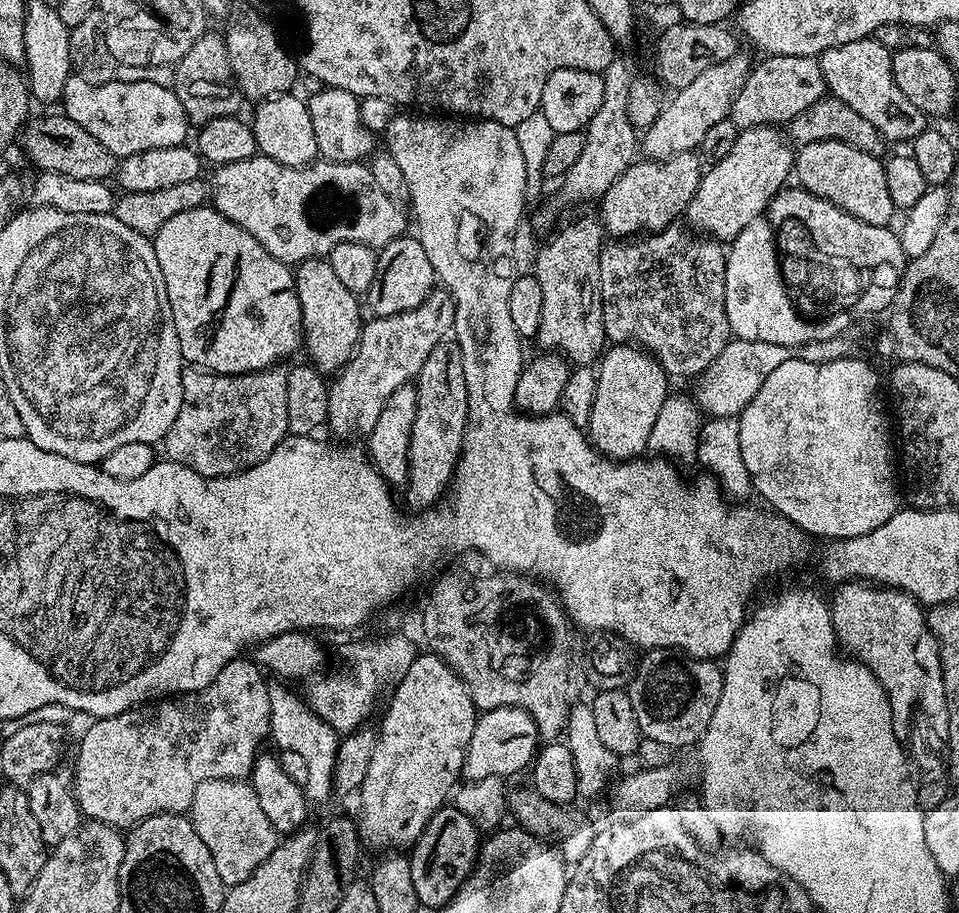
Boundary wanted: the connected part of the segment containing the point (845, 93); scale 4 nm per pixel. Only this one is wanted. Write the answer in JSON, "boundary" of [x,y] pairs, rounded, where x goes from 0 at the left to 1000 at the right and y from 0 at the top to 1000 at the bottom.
{"boundary":[[[912,42],[882,46],[878,50],[870,50],[856,57],[853,65],[857,85],[863,91],[863,101],[873,105],[886,120],[899,125],[899,129],[922,149],[923,154],[943,153],[950,156],[954,149],[961,147],[966,139],[966,128],[941,99],[936,99],[936,90],[932,90],[930,80],[930,59],[928,54],[920,50]]]}

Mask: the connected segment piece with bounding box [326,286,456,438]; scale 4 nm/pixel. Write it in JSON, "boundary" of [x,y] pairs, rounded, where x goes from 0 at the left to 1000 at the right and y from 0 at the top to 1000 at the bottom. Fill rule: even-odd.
{"boundary":[[[456,313],[449,322],[432,340],[425,340],[419,344],[410,346],[393,346],[385,349],[376,358],[375,372],[368,383],[367,390],[361,395],[359,402],[349,409],[342,426],[342,462],[341,472],[346,472],[350,478],[375,478],[383,479],[390,471],[394,462],[394,453],[398,453],[398,445],[403,445],[403,436],[411,432],[420,421],[430,421],[434,412],[440,405],[440,396],[448,392],[448,383],[457,379],[471,364],[471,354],[474,331],[471,330],[471,321],[466,314]]]}

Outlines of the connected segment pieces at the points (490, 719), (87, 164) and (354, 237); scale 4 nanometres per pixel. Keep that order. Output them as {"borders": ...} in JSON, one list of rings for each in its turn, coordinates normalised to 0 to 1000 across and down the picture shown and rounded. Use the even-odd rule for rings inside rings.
{"borders":[[[[516,775],[501,780],[496,785],[494,804],[490,804],[490,817],[484,831],[482,847],[485,855],[519,850],[531,852],[554,838],[561,823],[559,792],[543,775]]],[[[66,125],[30,130],[23,141],[25,166],[39,180],[42,188],[59,188],[73,195],[87,197],[113,197],[122,187],[123,175],[102,156],[102,151],[90,147],[81,134]]],[[[265,170],[260,175],[252,177],[240,177],[239,180],[230,180],[224,185],[225,188],[219,196],[219,219],[225,231],[230,232],[240,243],[244,243],[252,252],[257,252],[257,256],[261,256],[265,261],[269,261],[269,265],[282,278],[286,278],[286,283],[290,283],[296,289],[308,291],[317,285],[327,285],[331,283],[341,281],[344,274],[348,274],[348,269],[352,269],[352,265],[377,265],[384,267],[390,273],[397,273],[404,269],[408,263],[414,263],[415,260],[422,257],[428,241],[417,229],[418,225],[412,219],[408,219],[393,202],[390,199],[390,191],[387,183],[380,177],[326,177],[317,184],[303,184],[302,182],[294,182],[290,177],[286,177],[281,171]]]]}

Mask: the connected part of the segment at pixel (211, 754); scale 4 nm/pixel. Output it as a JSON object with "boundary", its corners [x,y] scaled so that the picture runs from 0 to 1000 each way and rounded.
{"boundary":[[[247,721],[241,723],[236,729],[231,729],[227,743],[223,743],[223,747],[219,747],[219,751],[215,751],[205,758],[194,758],[178,765],[168,765],[148,771],[144,775],[131,778],[122,784],[105,784],[97,788],[95,795],[90,800],[90,804],[82,807],[83,820],[79,824],[79,851],[74,851],[73,854],[73,862],[79,873],[79,881],[83,884],[84,890],[93,899],[102,903],[114,903],[117,907],[133,909],[148,901],[152,896],[164,894],[170,889],[195,890],[200,884],[202,865],[206,865],[206,861],[211,857],[219,857],[223,852],[253,854],[262,851],[265,835],[273,824],[271,814],[274,811],[278,812],[282,806],[282,760],[279,759],[282,749],[281,746],[275,746],[276,737],[270,727],[262,722],[259,722],[260,724],[254,722],[259,721]]]}

